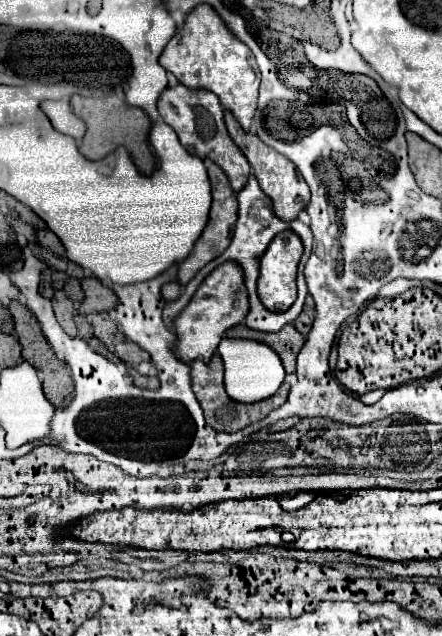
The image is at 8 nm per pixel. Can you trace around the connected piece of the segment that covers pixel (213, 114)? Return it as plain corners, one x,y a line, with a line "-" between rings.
177,83
175,87
167,87
161,93
157,107
159,107
159,115
163,117
163,121
171,125
181,145
189,153
201,159
209,157
211,161
219,163
219,167
229,175
233,191
237,193
239,189
243,189
243,185
247,183
247,177
251,175
251,165
243,157
241,149
231,141
225,121
223,121
223,107
219,103
219,97
215,97
215,93
205,91
205,89
187,89
185,85

